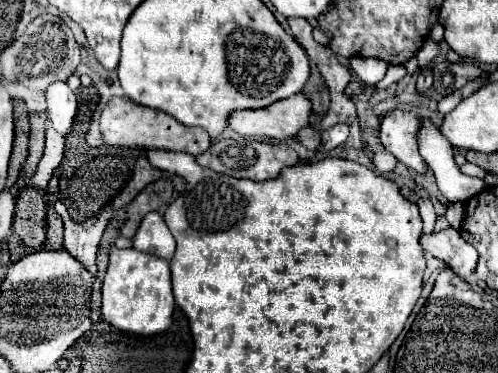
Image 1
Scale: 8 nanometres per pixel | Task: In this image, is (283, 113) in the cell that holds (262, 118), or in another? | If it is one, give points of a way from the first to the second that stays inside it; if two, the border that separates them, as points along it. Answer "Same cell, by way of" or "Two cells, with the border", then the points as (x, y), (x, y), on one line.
Same cell, by way of (272, 118)

